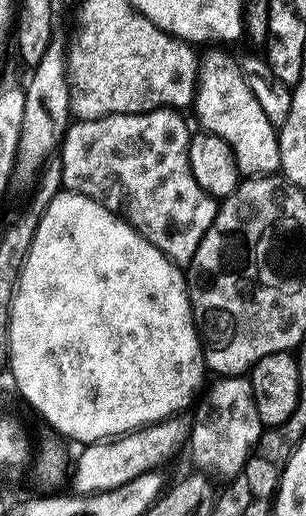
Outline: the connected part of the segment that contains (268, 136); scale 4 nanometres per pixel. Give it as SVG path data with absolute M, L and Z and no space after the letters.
M209 52L200 57L197 66L195 109L206 133L223 138L231 146L242 177L267 176L281 167L281 142L278 129L267 118L263 106L251 94L242 65L225 52Z

